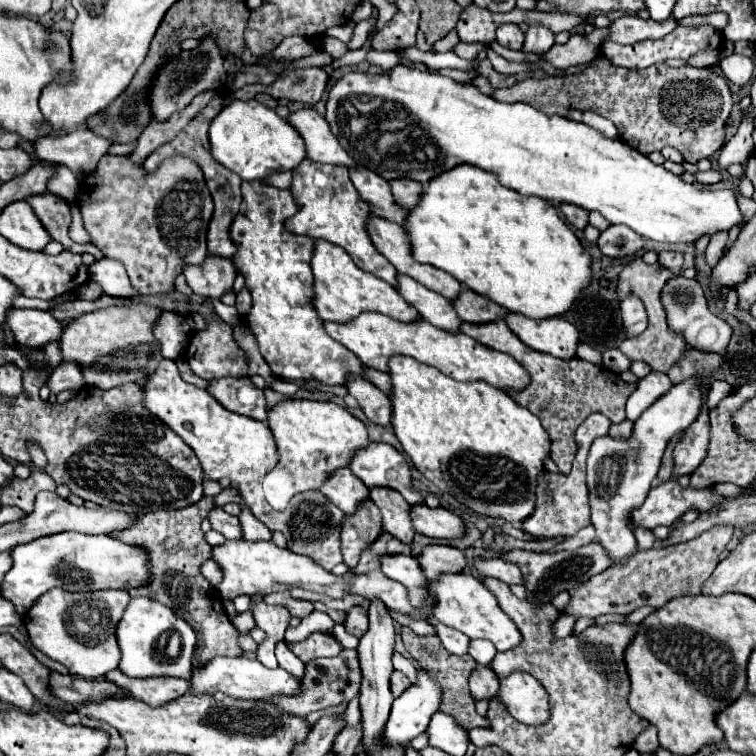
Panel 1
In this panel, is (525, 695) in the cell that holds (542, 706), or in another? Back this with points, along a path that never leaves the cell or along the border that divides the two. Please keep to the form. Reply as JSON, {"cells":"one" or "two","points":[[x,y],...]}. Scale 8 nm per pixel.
{"cells":"one","points":[[534,701]]}

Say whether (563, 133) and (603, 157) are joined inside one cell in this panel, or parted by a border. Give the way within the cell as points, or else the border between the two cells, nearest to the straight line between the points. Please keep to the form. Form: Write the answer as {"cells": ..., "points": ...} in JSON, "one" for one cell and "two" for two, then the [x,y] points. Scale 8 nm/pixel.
{"cells":"one","points":[[582,150]]}

